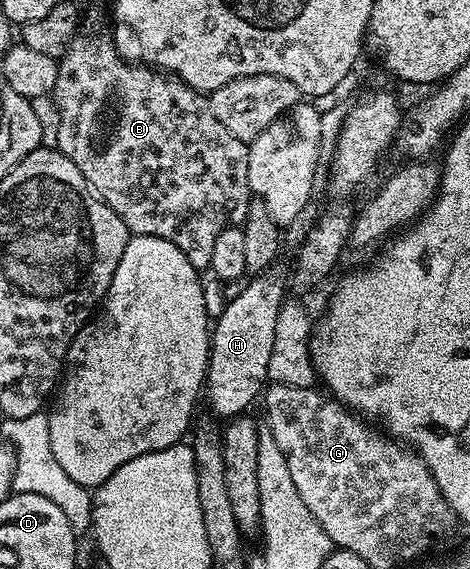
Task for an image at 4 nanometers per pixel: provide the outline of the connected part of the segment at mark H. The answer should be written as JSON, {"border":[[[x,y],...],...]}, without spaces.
{"border":[[[277,263],[264,272],[255,274],[252,282],[225,307],[220,318],[215,318],[210,333],[206,397],[212,400],[217,418],[231,419],[257,404],[269,384],[268,368],[274,351],[275,324],[280,306],[285,302],[284,280],[288,273]]]}

